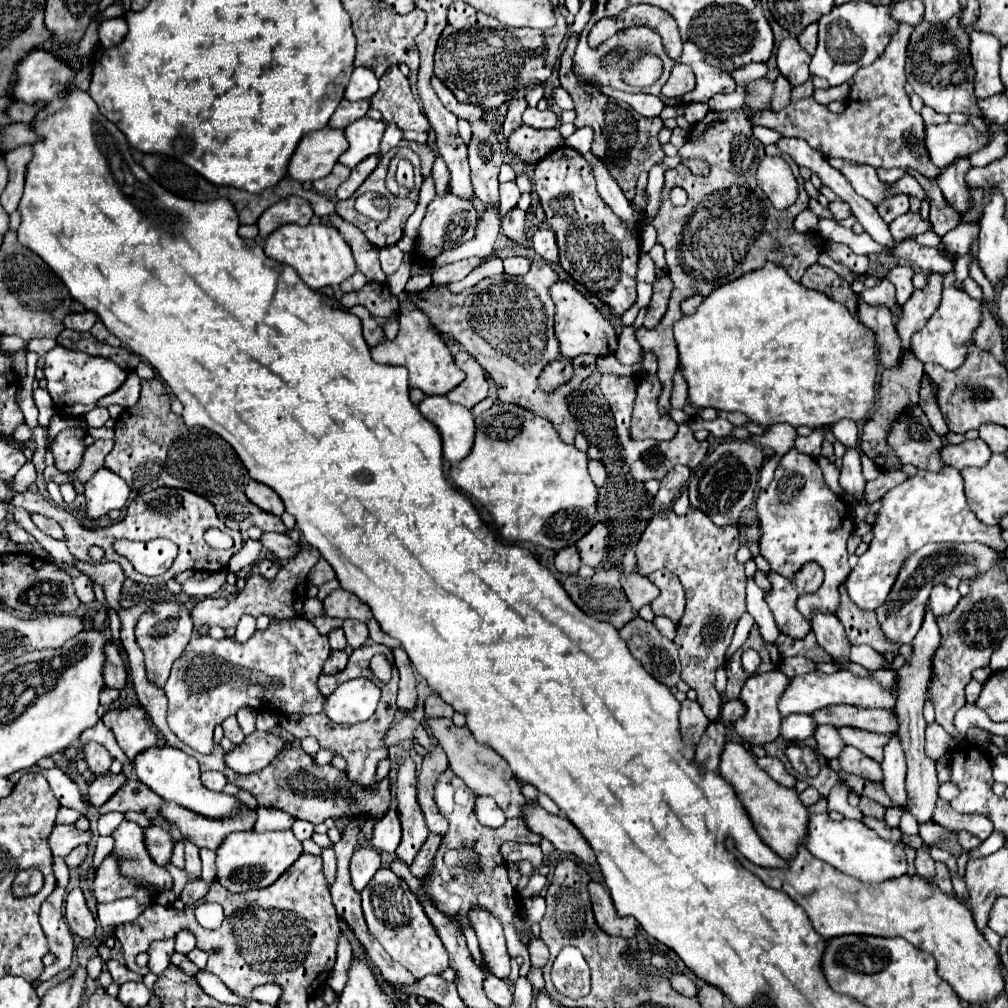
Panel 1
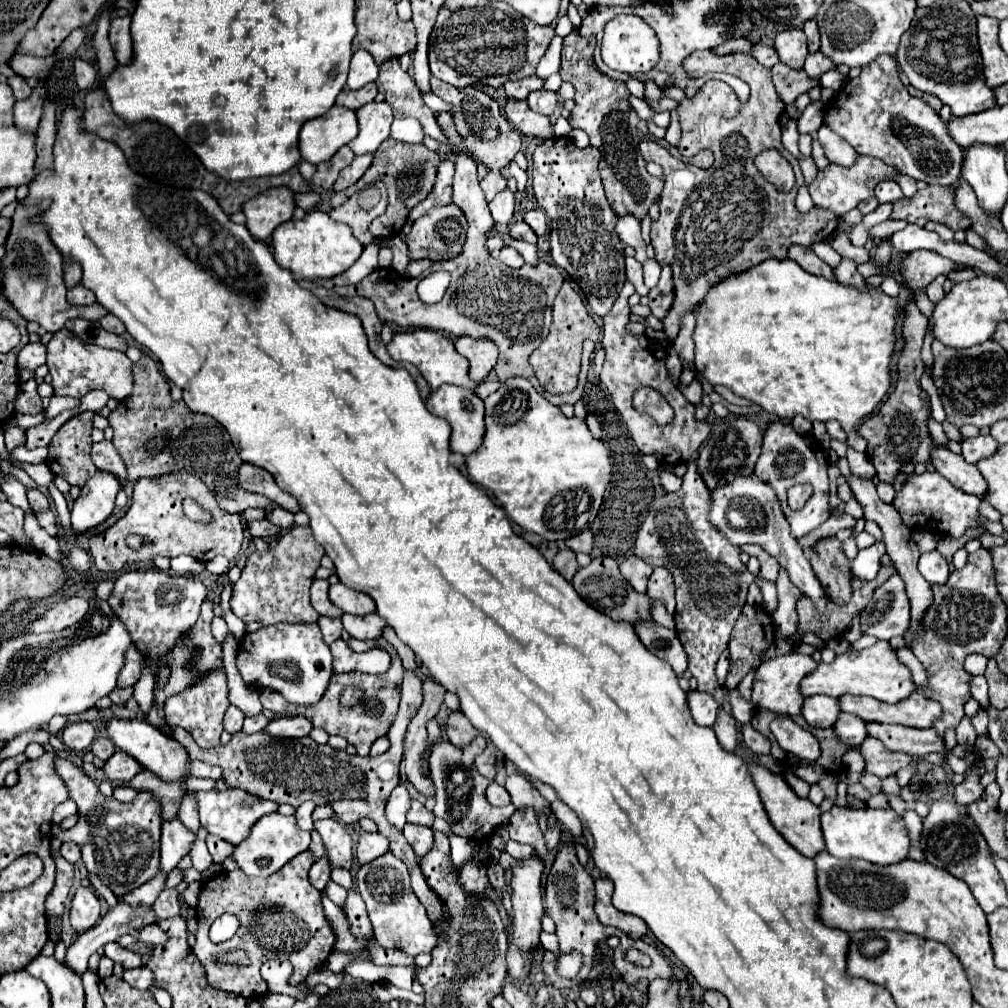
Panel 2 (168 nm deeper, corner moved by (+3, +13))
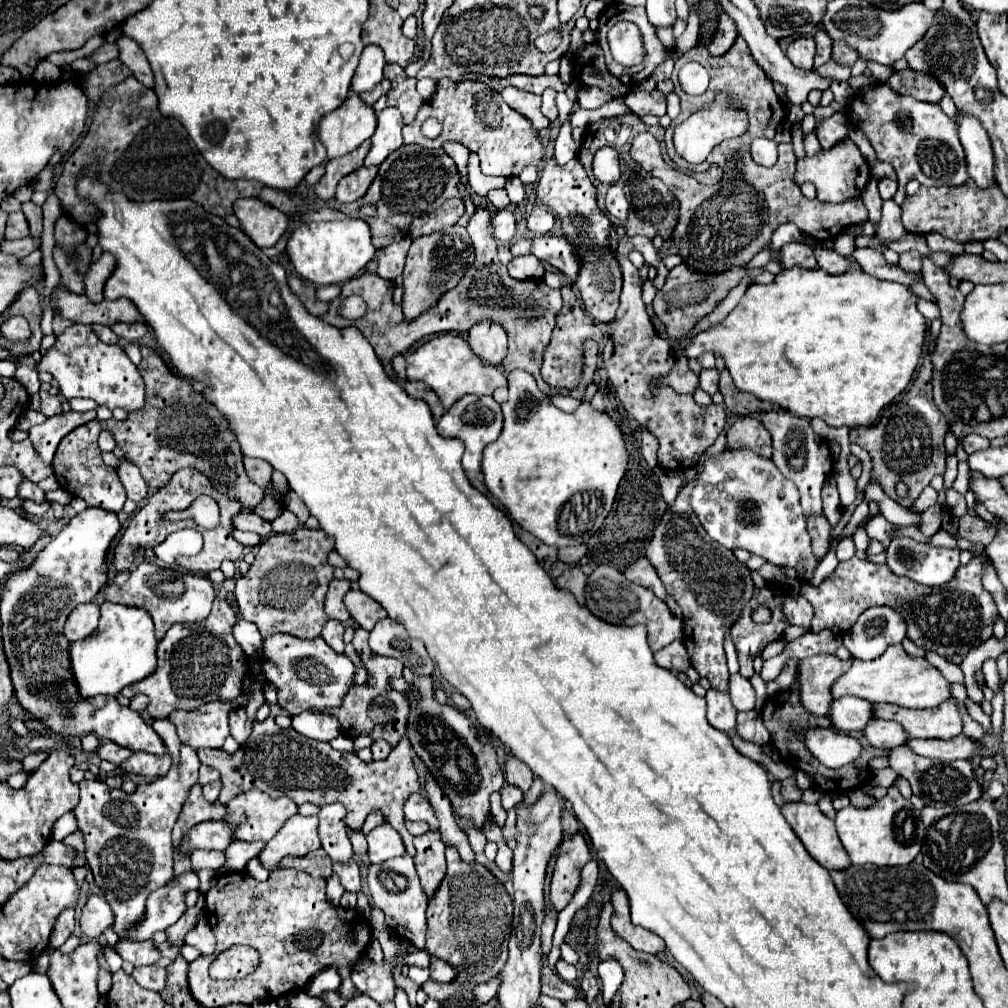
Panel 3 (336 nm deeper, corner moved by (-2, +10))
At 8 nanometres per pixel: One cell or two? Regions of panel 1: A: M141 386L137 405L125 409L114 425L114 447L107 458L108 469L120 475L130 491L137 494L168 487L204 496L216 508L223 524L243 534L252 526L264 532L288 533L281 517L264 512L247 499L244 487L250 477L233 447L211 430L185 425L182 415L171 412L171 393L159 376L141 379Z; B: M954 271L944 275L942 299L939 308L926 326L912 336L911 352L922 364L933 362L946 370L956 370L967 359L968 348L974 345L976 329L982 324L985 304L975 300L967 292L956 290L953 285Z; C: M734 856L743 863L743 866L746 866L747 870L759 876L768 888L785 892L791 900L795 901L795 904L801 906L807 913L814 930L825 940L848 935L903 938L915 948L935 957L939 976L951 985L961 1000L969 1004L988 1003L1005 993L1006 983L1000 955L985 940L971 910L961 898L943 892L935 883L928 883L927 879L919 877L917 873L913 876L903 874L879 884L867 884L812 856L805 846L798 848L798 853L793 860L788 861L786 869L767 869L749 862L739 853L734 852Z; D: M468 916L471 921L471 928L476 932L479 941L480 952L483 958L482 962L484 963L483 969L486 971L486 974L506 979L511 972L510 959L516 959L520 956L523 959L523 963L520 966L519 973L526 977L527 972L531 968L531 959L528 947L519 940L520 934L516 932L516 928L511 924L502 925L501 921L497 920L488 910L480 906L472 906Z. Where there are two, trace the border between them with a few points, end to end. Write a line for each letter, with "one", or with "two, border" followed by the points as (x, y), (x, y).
A: one
B: one
C: one
D: two, border (503, 925), (505, 945), (510, 958)

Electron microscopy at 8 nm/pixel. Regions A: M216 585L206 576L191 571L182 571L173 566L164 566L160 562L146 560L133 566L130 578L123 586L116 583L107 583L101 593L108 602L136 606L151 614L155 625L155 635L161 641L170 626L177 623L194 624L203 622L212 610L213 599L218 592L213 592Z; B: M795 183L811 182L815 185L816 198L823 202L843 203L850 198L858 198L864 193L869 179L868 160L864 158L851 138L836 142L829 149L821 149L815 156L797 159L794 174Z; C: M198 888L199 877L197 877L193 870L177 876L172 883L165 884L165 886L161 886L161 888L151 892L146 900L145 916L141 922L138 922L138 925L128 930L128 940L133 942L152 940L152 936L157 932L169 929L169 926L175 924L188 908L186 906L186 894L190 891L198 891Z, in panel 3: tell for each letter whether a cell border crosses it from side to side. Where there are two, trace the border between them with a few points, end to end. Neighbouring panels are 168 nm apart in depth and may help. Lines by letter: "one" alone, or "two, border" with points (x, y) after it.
A: one
B: one
C: one

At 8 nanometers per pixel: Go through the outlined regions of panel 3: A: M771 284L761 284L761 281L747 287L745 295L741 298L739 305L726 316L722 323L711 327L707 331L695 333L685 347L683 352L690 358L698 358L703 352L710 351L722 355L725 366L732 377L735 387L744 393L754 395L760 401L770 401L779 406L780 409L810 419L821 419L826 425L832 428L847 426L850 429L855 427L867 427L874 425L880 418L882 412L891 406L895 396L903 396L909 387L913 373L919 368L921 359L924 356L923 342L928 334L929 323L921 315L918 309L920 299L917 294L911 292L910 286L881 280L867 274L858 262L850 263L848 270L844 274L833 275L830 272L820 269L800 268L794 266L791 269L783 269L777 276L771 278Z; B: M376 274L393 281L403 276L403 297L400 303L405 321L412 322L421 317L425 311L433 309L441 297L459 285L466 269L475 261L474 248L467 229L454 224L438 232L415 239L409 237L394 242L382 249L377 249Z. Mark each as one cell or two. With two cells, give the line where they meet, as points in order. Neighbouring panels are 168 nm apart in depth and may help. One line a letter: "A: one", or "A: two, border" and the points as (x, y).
A: one
B: two, border (412, 239), (406, 253), (402, 275)

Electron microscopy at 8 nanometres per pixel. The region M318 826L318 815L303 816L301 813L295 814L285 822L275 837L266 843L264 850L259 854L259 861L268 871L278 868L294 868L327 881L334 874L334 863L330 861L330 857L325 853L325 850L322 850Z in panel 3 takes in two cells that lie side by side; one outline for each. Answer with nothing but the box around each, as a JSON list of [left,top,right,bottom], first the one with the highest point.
[[259,814,322,871],[278,848,334,881]]

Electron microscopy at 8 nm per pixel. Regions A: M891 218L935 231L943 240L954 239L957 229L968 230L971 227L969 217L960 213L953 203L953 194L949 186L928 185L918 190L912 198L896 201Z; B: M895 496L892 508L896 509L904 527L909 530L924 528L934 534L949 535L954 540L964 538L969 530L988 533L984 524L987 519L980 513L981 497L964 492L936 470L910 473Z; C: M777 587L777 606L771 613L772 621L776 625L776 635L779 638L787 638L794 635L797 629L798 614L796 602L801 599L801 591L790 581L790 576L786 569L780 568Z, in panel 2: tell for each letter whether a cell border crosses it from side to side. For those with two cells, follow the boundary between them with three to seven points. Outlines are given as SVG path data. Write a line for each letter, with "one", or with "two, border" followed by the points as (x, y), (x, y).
A: two, border (925, 226), (930, 220), (944, 222), (954, 232)
B: one
C: one

